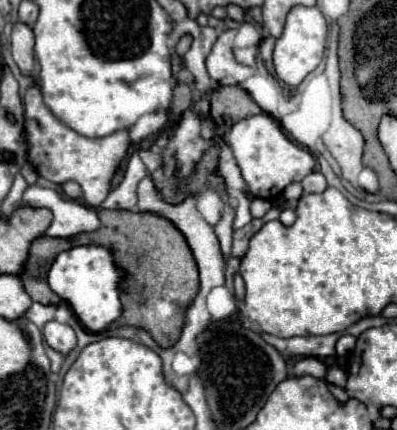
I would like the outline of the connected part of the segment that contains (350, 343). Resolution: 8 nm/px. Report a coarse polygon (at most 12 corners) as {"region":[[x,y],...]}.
{"region":[[341,335],[337,341],[337,355],[349,355],[357,339]]}

